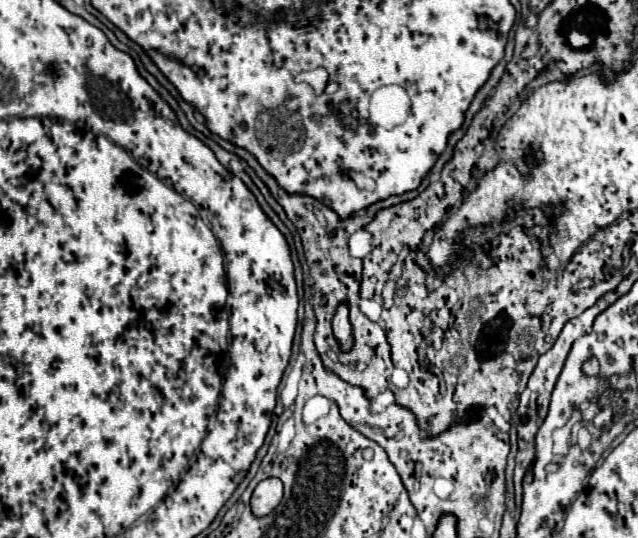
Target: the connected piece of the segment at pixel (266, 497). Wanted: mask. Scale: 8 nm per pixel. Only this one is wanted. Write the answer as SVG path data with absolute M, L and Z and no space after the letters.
M267 478L257 484L253 496L251 496L251 510L255 516L267 516L281 500L283 496L283 484L279 478Z

